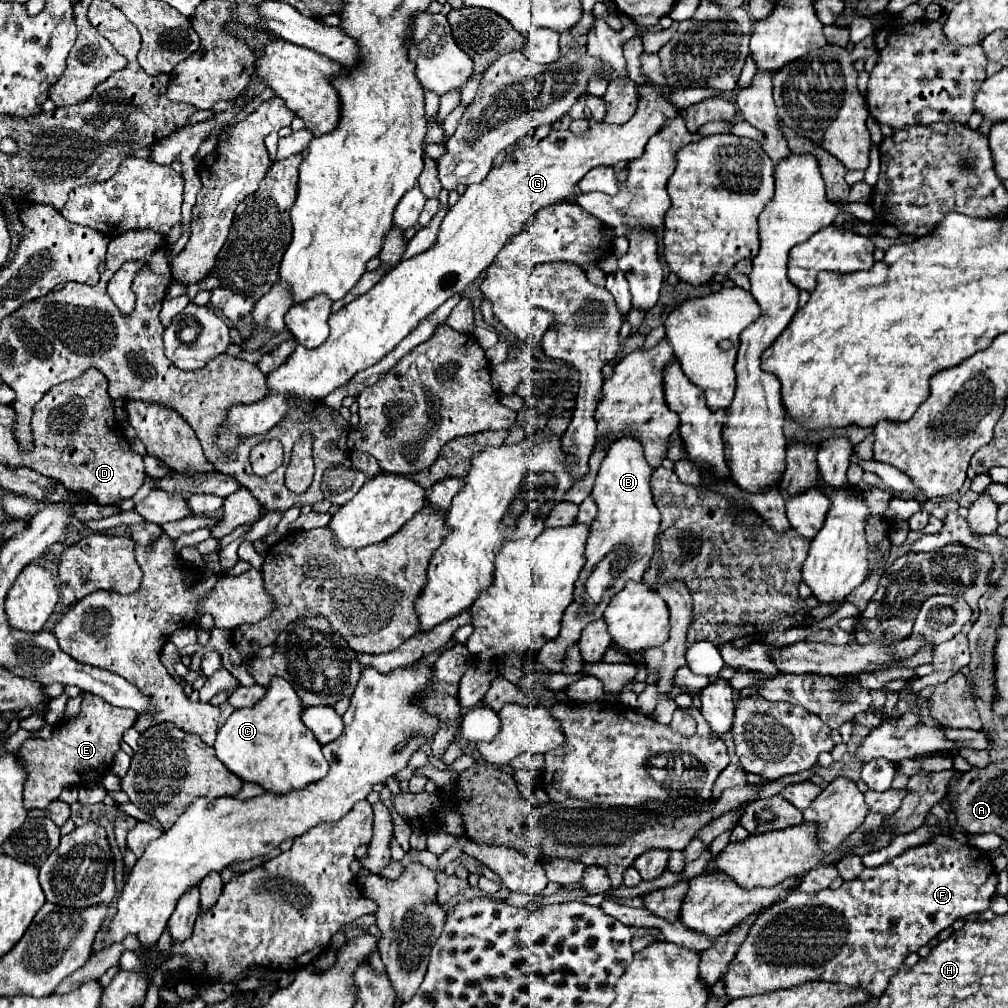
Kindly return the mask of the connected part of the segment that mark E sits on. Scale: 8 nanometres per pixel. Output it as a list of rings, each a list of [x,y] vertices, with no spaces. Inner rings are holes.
[[[93,693],[84,694],[79,717],[65,721],[63,727],[55,729],[55,735],[51,739],[27,739],[19,749],[19,755],[23,757],[29,773],[23,793],[27,809],[47,807],[67,785],[99,783],[103,779],[103,773],[109,769],[115,753],[119,751],[123,733],[137,719],[131,709],[115,707]]]

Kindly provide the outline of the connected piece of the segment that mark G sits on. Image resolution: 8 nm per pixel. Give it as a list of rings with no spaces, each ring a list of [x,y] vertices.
[[[643,53],[639,61],[645,83],[637,87],[639,105],[627,123],[593,123],[587,133],[581,135],[553,129],[535,147],[521,147],[507,153],[499,169],[493,167],[481,183],[469,185],[461,199],[447,211],[431,249],[401,261],[371,291],[333,313],[329,317],[331,335],[327,341],[315,349],[299,345],[281,367],[267,375],[267,395],[261,401],[229,407],[217,431],[217,447],[221,453],[235,453],[243,439],[273,429],[299,401],[321,401],[359,371],[379,363],[419,325],[419,321],[427,319],[449,297],[473,283],[491,265],[503,245],[527,225],[529,217],[549,205],[567,201],[587,171],[643,155],[649,137],[659,133],[663,123],[671,121],[671,117],[677,117],[679,109],[665,97],[673,87],[667,85],[667,77],[663,77],[659,53]]]

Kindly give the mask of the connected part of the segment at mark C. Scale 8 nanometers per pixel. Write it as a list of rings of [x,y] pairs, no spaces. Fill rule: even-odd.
[[[273,677],[265,689],[265,697],[259,699],[255,707],[235,709],[217,731],[213,745],[217,759],[239,779],[255,781],[273,793],[287,793],[287,789],[301,789],[323,779],[329,771],[329,763],[321,753],[319,741],[315,741],[311,729],[303,725],[299,709],[295,707],[305,707],[295,689],[281,677]]]

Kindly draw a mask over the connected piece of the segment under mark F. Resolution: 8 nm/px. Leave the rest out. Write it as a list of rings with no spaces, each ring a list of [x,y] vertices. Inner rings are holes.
[[[937,835],[933,841],[911,847],[879,867],[865,867],[857,879],[845,881],[835,891],[789,891],[783,901],[773,903],[757,915],[745,941],[729,963],[727,973],[723,973],[719,981],[723,981],[729,1001],[795,987],[807,981],[841,981],[851,987],[863,987],[873,997],[879,997],[887,987],[889,977],[893,977],[903,965],[907,953],[919,951],[959,917],[989,909],[989,899],[995,891],[997,873],[983,851],[975,851],[971,845],[961,845],[951,835]]]

